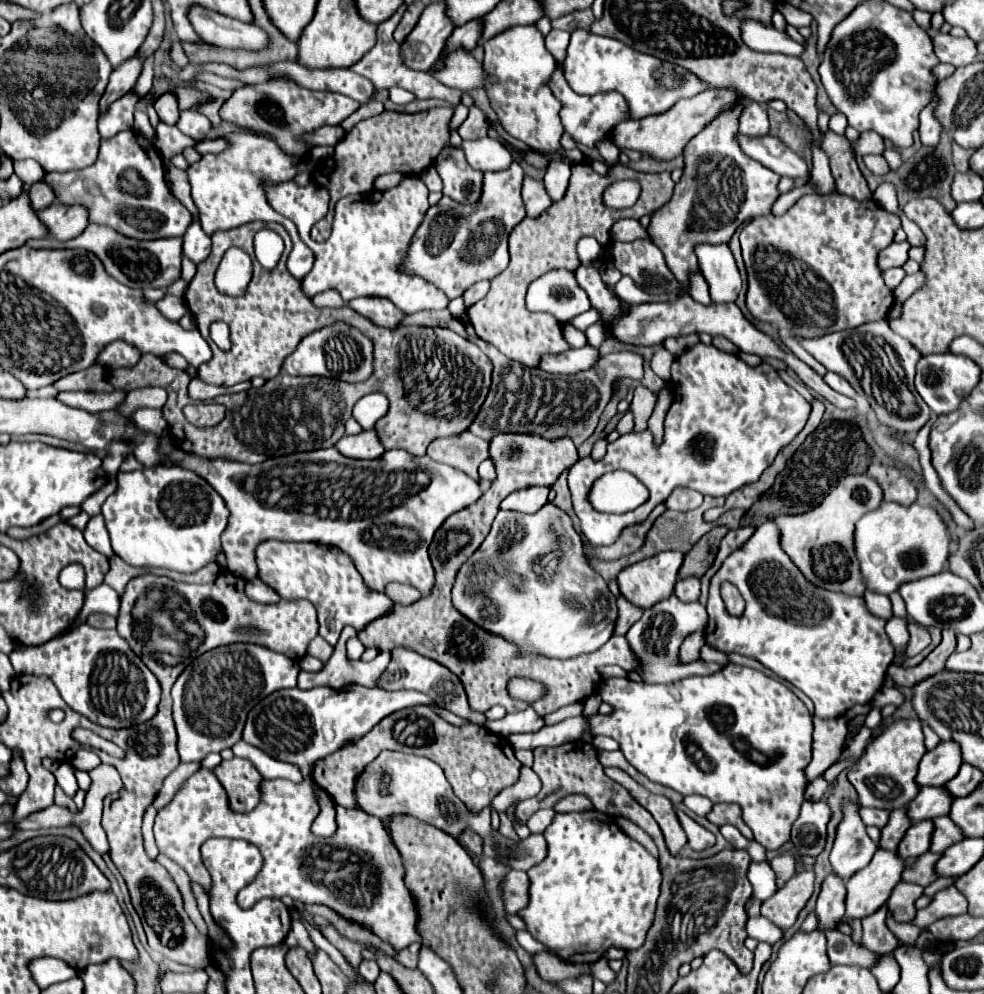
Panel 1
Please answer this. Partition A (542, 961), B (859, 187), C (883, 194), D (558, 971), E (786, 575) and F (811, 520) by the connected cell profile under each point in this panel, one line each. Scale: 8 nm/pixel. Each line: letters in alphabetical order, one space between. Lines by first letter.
A D
B
C
E
F

